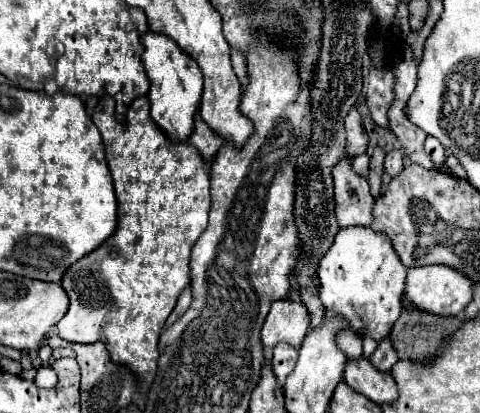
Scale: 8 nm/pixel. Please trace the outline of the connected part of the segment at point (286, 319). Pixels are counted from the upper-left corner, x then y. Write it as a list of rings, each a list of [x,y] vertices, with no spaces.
[[[278,299],[270,305],[266,321],[262,325],[262,343],[264,347],[274,347],[280,341],[286,341],[294,347],[300,347],[308,331],[308,313],[302,303]]]

